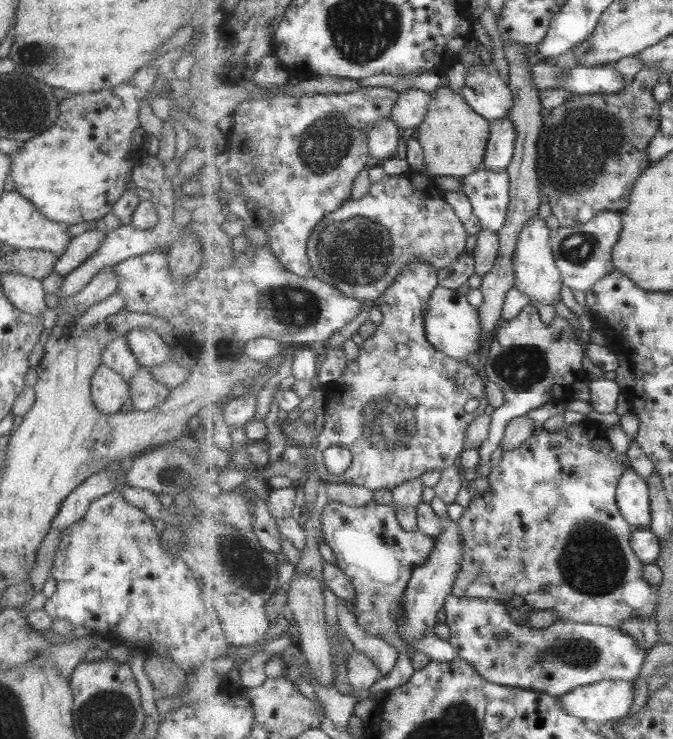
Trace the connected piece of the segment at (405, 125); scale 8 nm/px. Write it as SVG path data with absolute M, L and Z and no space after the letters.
M409 89L400 94L400 100L391 114L394 123L403 130L415 132L429 113L429 105L433 101L434 92Z

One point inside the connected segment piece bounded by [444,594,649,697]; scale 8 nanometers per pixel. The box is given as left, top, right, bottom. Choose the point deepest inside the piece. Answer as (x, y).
(556, 660)

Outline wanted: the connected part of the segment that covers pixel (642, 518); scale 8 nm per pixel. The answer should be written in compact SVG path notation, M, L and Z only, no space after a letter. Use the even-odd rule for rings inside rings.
M631 468L621 479L617 502L625 519L635 531L638 528L652 528L652 501L648 482Z

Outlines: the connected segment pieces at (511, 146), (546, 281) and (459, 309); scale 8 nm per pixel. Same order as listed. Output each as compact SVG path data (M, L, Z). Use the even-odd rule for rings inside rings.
M509 116L491 122L491 136L484 167L503 173L511 164L516 149L518 132Z
M536 216L523 229L519 237L519 245L515 251L514 271L516 274L515 288L526 294L533 305L555 306L561 301L564 280L556 263L552 248L552 231L547 228L545 219Z
M440 284L432 294L426 314L426 331L429 342L436 349L457 360L470 360L470 356L478 356L481 350L482 320L478 308L475 308L467 294L459 294L457 290L445 288Z

